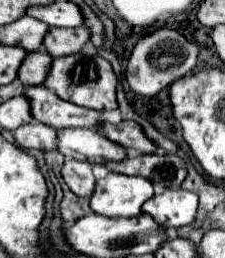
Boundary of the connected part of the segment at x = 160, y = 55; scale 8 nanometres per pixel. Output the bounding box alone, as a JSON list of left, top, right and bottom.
[125,27,199,97]

